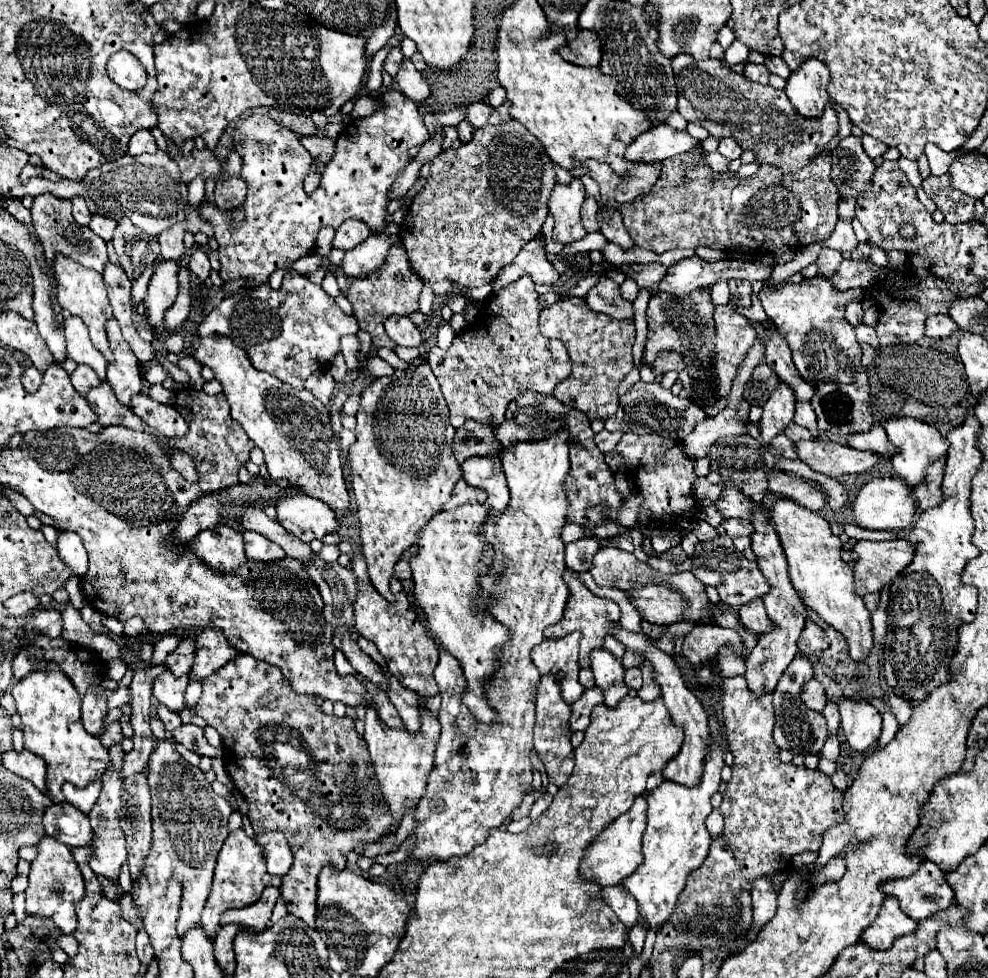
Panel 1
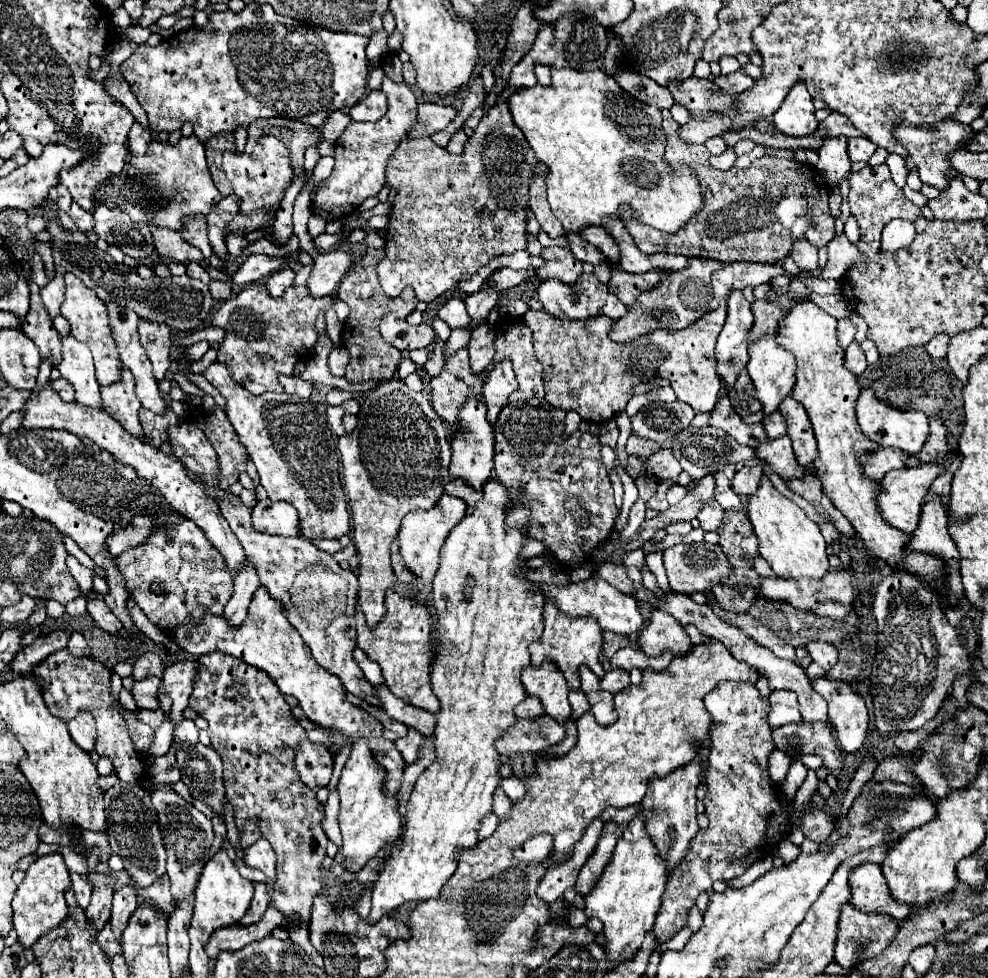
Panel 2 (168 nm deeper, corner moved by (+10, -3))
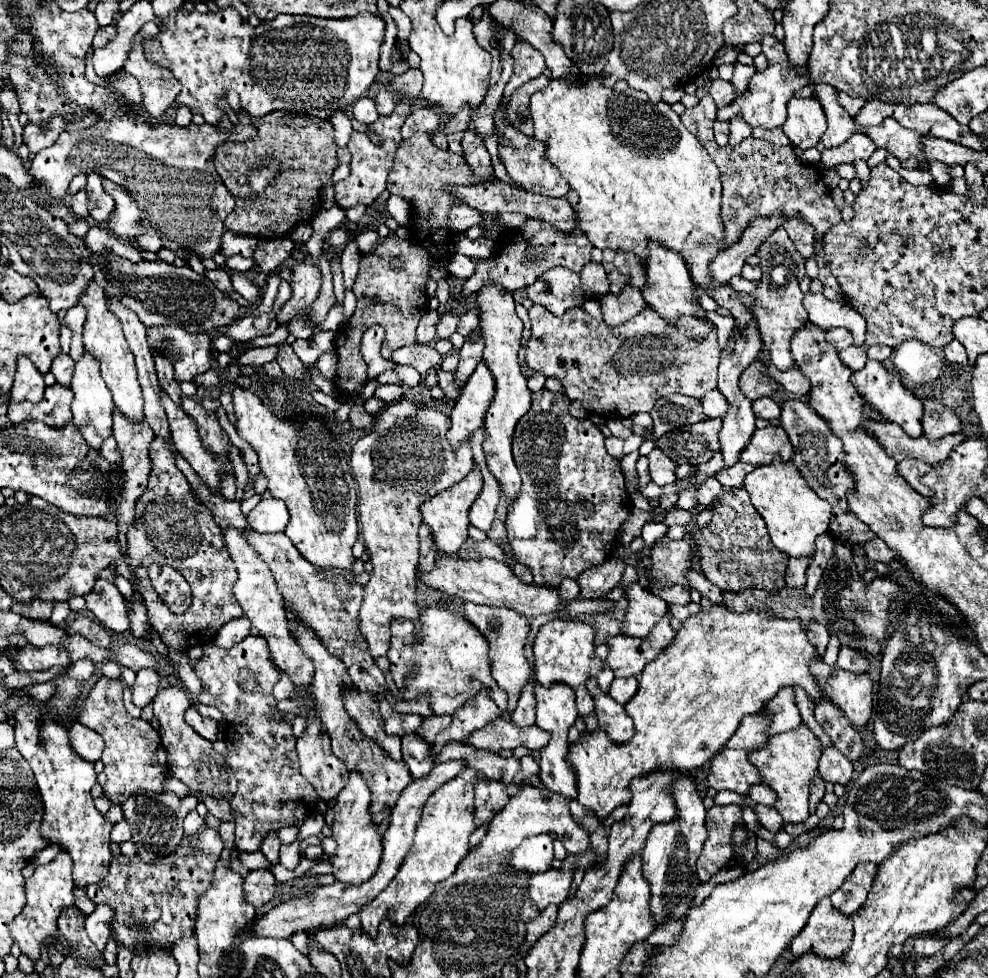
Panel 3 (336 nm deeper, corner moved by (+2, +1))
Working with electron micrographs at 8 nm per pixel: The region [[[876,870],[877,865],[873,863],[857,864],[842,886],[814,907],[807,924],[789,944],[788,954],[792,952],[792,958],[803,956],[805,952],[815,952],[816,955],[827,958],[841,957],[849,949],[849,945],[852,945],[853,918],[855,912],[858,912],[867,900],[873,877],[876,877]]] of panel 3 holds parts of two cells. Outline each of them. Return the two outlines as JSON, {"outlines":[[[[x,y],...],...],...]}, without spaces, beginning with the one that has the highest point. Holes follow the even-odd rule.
{"outlines":[[[[873,863],[857,864],[842,886],[829,896],[832,905],[841,909],[846,916],[854,918],[855,912],[858,912],[867,900],[876,870],[877,865]]],[[[830,897],[824,898],[814,907],[799,935],[792,939],[788,954],[792,958],[805,952],[815,952],[827,958],[841,957],[852,945],[853,918],[835,908]]]]}

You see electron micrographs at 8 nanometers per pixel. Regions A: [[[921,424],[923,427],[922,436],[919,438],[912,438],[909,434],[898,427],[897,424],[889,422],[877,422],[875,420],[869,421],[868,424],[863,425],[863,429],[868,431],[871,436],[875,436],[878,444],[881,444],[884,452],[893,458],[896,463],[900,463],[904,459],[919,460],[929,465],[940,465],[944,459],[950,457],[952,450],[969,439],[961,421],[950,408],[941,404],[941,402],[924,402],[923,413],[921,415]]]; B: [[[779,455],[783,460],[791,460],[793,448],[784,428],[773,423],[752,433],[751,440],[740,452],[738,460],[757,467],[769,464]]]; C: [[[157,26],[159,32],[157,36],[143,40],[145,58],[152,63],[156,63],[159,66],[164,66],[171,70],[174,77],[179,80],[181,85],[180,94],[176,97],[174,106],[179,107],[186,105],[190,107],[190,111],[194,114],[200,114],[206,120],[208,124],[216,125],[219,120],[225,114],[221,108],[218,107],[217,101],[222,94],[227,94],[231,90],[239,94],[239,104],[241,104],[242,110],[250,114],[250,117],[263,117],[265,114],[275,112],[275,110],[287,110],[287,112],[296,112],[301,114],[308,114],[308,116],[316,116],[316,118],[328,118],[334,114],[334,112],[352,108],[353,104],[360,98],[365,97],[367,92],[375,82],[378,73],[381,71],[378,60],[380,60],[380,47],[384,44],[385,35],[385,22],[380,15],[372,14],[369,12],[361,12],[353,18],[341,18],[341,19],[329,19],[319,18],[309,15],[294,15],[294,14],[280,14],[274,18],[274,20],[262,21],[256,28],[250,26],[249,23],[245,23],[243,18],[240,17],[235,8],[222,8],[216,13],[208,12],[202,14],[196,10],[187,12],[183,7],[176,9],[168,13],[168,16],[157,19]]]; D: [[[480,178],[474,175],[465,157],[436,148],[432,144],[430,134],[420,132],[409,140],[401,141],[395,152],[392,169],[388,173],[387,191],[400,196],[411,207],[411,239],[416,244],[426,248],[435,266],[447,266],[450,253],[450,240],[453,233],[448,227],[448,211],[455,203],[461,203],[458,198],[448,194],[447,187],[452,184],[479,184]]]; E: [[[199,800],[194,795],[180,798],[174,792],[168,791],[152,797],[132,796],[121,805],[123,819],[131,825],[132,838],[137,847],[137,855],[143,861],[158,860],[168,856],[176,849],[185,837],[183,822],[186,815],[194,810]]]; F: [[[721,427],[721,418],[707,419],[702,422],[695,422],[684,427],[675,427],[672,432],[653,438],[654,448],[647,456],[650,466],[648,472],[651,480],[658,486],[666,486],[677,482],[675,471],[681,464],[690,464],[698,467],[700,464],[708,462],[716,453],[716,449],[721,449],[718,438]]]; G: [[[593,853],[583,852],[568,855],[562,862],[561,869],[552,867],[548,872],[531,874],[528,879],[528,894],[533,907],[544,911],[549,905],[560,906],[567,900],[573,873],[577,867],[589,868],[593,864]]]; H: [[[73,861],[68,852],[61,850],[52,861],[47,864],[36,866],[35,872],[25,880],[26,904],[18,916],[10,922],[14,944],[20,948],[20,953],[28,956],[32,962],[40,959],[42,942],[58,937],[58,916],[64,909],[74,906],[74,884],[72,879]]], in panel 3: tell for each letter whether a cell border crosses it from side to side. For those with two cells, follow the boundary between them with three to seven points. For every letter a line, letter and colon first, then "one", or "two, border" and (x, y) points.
A: two, border (962, 431), (946, 434), (933, 441), (923, 433)
B: one
C: one
D: one
E: one
F: two, border (655, 449), (659, 448), (677, 465)
G: one
H: one

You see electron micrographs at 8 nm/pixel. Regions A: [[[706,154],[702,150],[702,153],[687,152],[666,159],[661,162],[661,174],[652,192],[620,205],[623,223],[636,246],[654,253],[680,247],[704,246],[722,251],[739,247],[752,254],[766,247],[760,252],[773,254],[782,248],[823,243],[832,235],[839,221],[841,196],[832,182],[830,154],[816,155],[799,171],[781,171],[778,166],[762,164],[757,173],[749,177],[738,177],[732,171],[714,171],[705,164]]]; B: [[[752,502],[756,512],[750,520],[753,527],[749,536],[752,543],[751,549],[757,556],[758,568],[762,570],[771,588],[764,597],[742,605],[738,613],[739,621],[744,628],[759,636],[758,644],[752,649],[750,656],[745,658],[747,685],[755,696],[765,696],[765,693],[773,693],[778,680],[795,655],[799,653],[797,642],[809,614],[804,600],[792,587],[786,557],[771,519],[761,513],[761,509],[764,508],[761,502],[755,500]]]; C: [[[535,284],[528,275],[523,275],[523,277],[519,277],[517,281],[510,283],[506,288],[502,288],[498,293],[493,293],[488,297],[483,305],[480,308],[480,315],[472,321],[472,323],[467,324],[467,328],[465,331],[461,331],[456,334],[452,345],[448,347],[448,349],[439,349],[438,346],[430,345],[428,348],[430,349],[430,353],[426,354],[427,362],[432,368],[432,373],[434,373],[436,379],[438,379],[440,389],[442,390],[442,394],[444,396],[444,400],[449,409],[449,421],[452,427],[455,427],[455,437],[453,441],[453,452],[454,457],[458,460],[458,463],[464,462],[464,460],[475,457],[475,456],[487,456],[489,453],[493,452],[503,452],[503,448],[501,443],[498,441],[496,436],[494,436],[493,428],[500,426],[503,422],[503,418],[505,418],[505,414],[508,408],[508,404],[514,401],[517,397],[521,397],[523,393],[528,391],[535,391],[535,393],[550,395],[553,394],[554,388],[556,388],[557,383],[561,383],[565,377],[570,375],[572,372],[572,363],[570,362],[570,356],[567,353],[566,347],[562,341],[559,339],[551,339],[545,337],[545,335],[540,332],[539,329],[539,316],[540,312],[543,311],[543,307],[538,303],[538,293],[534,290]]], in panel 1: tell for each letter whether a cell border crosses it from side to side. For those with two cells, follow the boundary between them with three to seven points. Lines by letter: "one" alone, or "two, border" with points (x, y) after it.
A: one
B: two, border (762, 598), (762, 604), (773, 628), (759, 636)
C: two, border (456, 428), (467, 419), (481, 421), (492, 428)

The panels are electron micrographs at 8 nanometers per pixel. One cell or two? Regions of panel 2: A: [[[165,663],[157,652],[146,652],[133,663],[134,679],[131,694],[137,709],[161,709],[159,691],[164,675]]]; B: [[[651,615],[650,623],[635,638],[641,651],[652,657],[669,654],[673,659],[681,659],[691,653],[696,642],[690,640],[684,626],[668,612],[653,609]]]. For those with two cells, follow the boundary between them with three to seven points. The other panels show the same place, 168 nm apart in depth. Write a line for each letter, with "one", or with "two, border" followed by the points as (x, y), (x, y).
A: two, border (161, 678), (151, 675), (134, 681)
B: one

